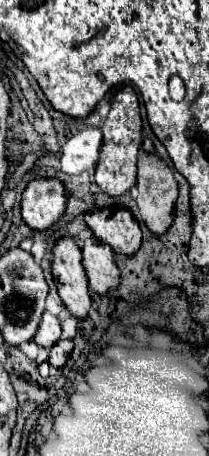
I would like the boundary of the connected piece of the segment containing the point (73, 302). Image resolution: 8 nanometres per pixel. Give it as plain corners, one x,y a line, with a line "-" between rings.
61,237
53,245
51,271
65,307
73,315
85,317
91,309
89,283
81,265
81,249
73,237

